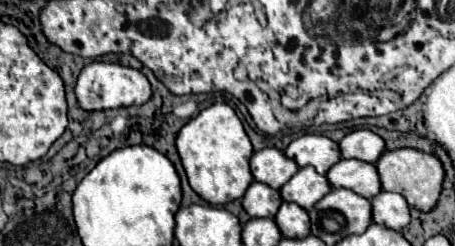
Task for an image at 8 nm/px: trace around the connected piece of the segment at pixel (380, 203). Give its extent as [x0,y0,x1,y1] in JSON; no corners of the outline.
[373,192,409,230]

